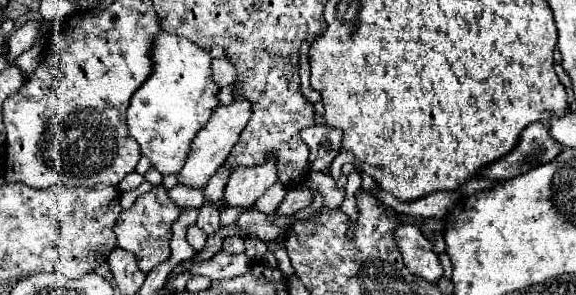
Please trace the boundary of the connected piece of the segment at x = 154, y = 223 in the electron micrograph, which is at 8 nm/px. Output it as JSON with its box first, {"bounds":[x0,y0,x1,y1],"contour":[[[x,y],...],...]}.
{"bounds":[115,185,179,273],"contour":[[[163,185],[153,187],[149,193],[141,195],[135,205],[123,211],[115,223],[115,235],[121,249],[135,255],[137,265],[143,273],[149,273],[155,265],[165,261],[171,255],[169,241],[171,241],[171,225],[179,217],[179,207],[167,197],[167,189]]]}

